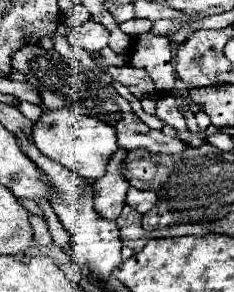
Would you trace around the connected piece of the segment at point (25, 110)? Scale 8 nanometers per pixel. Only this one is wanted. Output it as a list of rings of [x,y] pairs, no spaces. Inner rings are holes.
[[[26,101],[20,102],[18,109],[26,118],[34,122],[36,122],[43,113],[41,107]]]

